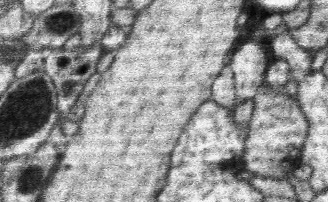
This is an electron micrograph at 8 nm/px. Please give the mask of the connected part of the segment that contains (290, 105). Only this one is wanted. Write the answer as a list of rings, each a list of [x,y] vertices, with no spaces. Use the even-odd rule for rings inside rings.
[[[263,83],[252,100],[254,110],[247,127],[248,135],[241,155],[243,169],[255,173],[257,177],[261,175],[261,177],[285,179],[285,175],[288,177],[291,169],[295,169],[300,164],[303,139],[309,129],[307,119],[303,119],[296,96],[289,96],[284,87],[270,89],[266,83]],[[285,169],[289,169],[289,173],[283,173]]]

